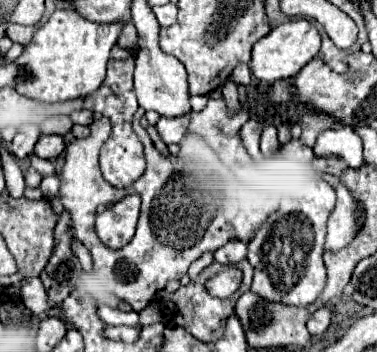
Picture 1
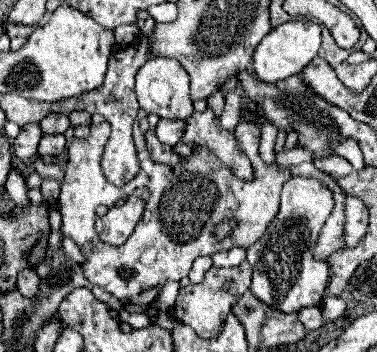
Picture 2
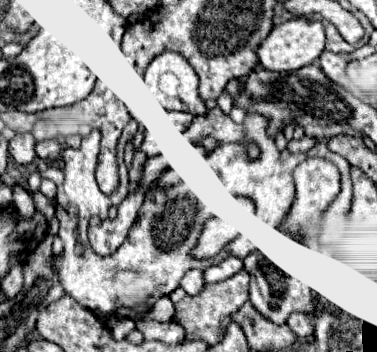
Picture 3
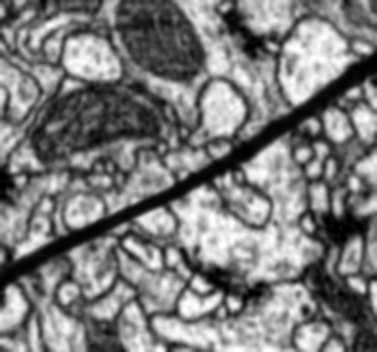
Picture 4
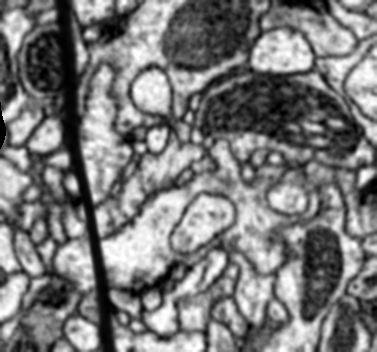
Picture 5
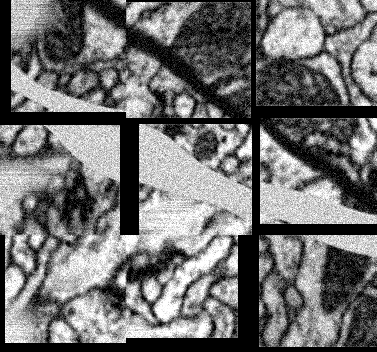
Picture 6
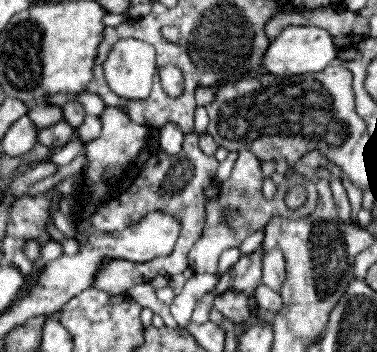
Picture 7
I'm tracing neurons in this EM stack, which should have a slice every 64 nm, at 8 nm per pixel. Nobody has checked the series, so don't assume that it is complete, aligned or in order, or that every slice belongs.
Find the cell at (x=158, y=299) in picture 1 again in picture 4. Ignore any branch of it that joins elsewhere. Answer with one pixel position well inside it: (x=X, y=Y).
(x=157, y=291)

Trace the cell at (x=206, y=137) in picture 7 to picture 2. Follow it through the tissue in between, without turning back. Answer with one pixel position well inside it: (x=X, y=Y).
(x=162, y=86)

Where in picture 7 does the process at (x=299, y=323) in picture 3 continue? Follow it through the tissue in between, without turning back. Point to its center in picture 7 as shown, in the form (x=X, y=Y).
(x=270, y=301)

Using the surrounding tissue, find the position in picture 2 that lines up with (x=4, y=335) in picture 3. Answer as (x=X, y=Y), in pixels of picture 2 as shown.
(x=26, y=322)

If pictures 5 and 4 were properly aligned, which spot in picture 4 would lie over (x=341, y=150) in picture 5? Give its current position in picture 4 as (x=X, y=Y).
(x=44, y=158)

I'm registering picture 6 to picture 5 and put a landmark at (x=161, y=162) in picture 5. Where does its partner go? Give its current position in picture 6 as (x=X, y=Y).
(x=200, y=138)

